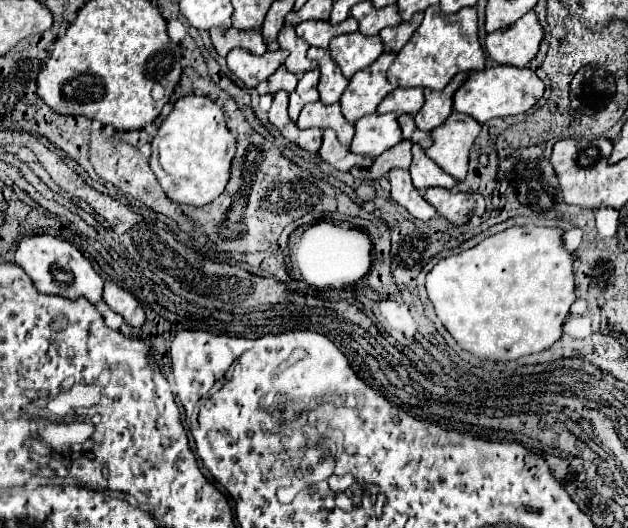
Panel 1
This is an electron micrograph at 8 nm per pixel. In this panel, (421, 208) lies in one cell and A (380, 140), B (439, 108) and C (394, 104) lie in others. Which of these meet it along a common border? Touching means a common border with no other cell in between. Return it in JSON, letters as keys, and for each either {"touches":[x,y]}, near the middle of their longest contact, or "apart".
{"A":"apart","B":"apart","C":"apart"}

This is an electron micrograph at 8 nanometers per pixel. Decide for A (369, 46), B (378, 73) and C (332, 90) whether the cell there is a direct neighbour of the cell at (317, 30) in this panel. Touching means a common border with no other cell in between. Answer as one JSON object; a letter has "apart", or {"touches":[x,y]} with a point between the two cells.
{"A":{"touches":[339,35]},"B":"apart","C":{"touches":[319,47]}}

